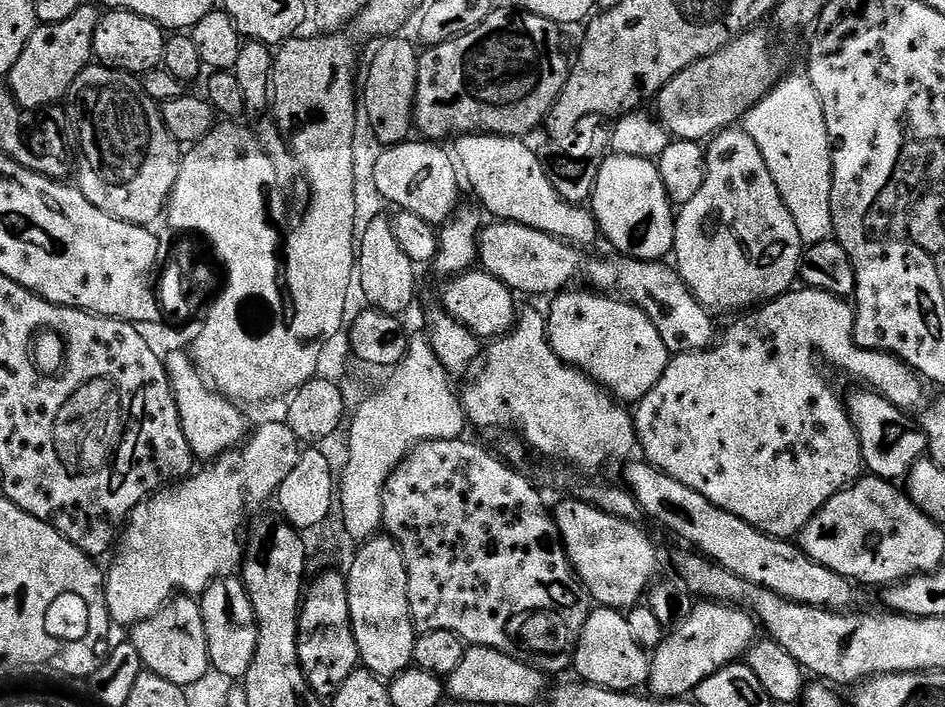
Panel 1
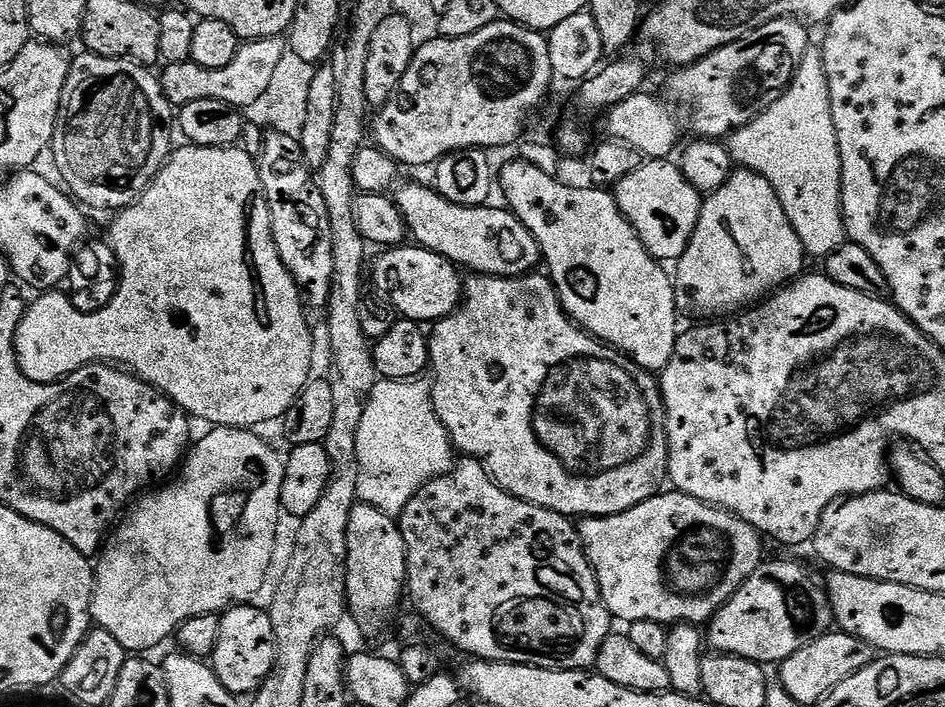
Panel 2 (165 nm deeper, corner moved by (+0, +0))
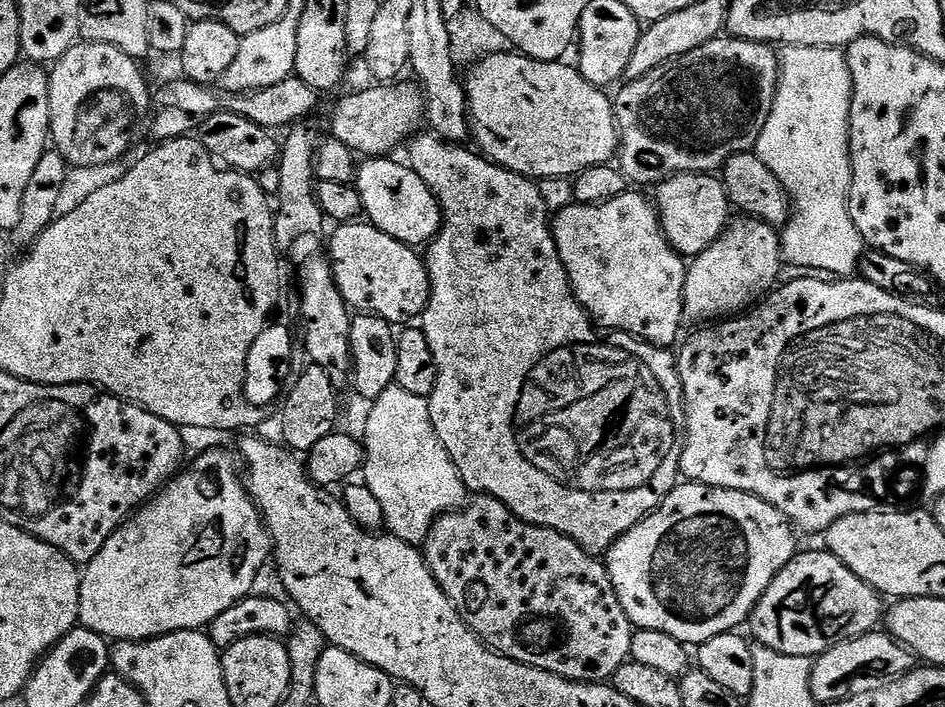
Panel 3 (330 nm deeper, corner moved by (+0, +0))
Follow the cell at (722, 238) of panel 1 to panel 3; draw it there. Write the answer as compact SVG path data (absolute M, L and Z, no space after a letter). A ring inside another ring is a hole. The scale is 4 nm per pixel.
M733 219L724 233L687 265L685 321L693 320L696 326L708 326L735 317L777 287L782 269L781 233L773 225L763 224L760 220L739 219Z

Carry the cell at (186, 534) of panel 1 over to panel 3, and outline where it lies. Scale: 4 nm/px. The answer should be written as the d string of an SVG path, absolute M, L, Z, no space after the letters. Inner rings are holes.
M204 452L192 465L189 463L175 478L168 481L151 500L136 509L120 529L113 534L98 550L98 554L83 569L80 578L80 618L79 623L85 628L94 630L109 642L122 640L153 640L159 636L165 636L171 632L194 632L207 629L218 618L218 614L226 614L230 606L234 606L240 600L253 595L256 584L256 575L260 567L270 560L270 537L264 521L260 518L260 511L252 497L248 495L245 481L242 479L241 469L237 461L228 452Z

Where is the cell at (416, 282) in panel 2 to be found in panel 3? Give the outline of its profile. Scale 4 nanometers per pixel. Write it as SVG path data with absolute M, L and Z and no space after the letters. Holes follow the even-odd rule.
M349 222L339 225L335 230L337 232L328 244L327 255L330 257L334 282L344 303L353 313L368 313L387 320L393 326L407 325L415 321L412 320L415 316L416 319L423 317L430 298L430 278L428 268L424 265L424 256L416 253L419 251L413 245L398 242L390 238L390 234L382 234L382 230L367 222Z

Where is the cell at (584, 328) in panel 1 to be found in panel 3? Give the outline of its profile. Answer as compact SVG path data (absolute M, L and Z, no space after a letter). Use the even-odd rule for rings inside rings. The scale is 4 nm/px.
M626 191L601 204L571 202L557 216L555 213L551 217L552 236L578 302L601 329L629 332L657 348L668 348L677 343L676 335L684 320L684 283L688 277L686 260L672 249L672 243L660 228L655 203L635 191Z

